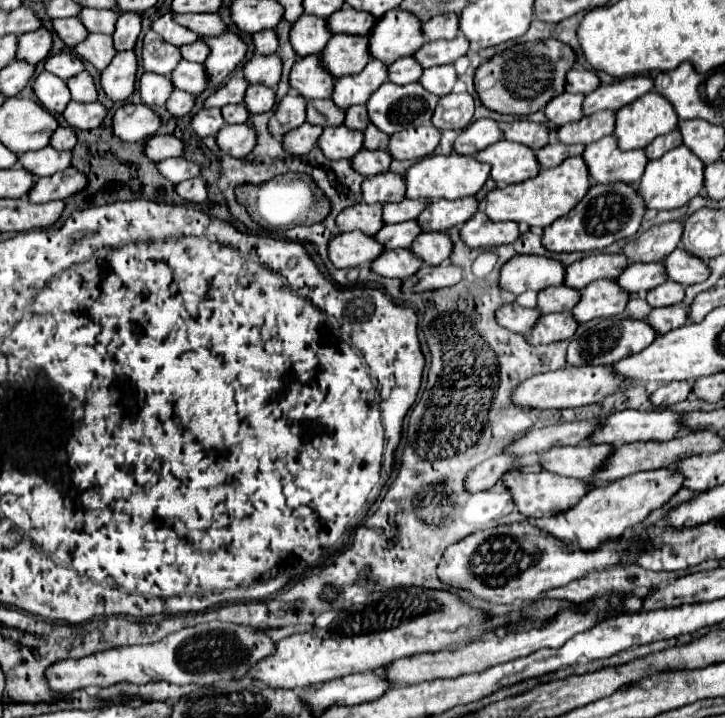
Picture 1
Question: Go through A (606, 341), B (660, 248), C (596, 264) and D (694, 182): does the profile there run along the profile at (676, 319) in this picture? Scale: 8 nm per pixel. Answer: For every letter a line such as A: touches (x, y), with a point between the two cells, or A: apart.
A: touches (652, 325)
B: apart
C: apart
D: apart

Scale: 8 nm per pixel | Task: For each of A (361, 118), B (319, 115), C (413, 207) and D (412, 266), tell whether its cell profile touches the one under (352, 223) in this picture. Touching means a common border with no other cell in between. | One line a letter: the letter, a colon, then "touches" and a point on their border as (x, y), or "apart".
A: apart
B: apart
C: touches (382, 214)
D: apart

